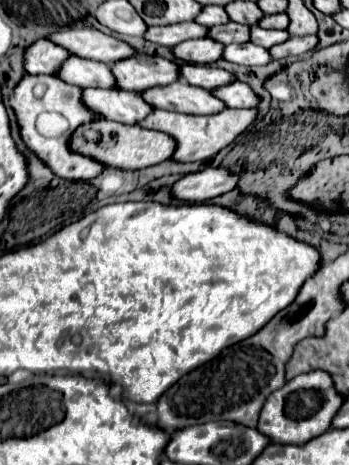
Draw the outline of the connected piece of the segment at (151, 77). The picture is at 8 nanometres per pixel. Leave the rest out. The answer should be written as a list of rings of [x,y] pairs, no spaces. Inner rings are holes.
[[[137,54],[113,64],[117,88],[143,92],[153,86],[167,86],[179,80],[179,64],[161,56]]]

